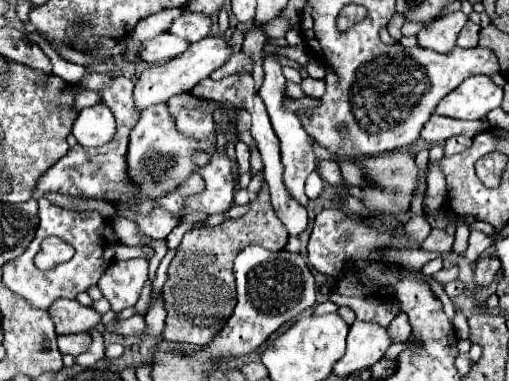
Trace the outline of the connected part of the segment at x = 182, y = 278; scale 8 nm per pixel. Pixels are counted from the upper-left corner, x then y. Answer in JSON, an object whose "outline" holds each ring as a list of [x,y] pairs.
{"outline":[[[265,183],[257,199],[249,201],[249,211],[243,217],[223,221],[217,227],[193,229],[183,235],[183,241],[169,265],[169,277],[163,285],[163,301],[167,311],[165,327],[161,331],[163,341],[207,345],[221,331],[221,325],[229,319],[229,311],[235,307],[233,259],[247,245],[261,245],[269,251],[281,251],[287,245],[287,231],[271,207],[269,189]]]}

